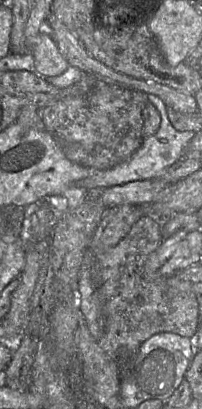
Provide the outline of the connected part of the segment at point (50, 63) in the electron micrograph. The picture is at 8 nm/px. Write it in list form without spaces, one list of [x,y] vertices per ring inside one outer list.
[[[45,29],[35,38],[32,54],[37,76],[41,78],[58,76],[69,66],[59,52],[52,35]]]

